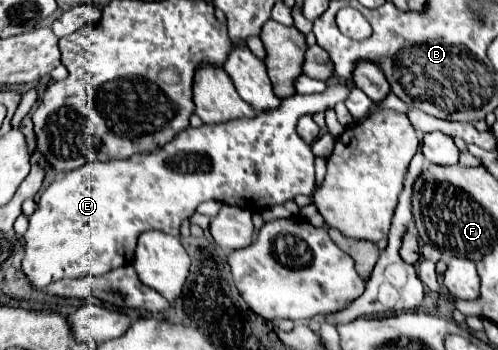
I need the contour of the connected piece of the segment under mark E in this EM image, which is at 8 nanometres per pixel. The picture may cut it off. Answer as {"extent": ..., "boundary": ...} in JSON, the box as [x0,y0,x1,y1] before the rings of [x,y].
{"extent":[21,84,351,290],"boundary":[[[333,84],[323,94],[295,94],[281,100],[281,106],[277,110],[269,110],[269,114],[257,114],[251,120],[243,118],[227,124],[203,124],[199,128],[189,126],[173,136],[173,140],[161,150],[133,154],[127,160],[89,162],[77,170],[65,172],[43,190],[35,212],[29,216],[21,272],[37,290],[43,290],[51,282],[63,278],[99,276],[123,264],[131,264],[137,238],[145,230],[161,230],[165,234],[179,236],[181,222],[189,218],[205,200],[217,200],[229,206],[259,212],[293,200],[297,194],[311,196],[315,190],[315,156],[311,146],[297,136],[295,124],[299,116],[325,112],[327,106],[335,106],[339,100],[345,100],[349,92],[351,90],[347,86]]]}

